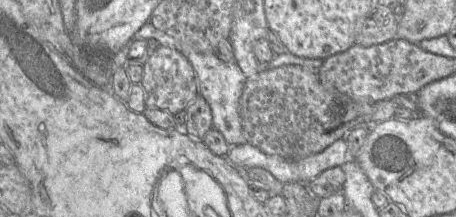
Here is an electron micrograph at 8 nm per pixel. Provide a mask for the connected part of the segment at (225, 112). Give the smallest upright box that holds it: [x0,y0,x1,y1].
[184,52,247,147]

